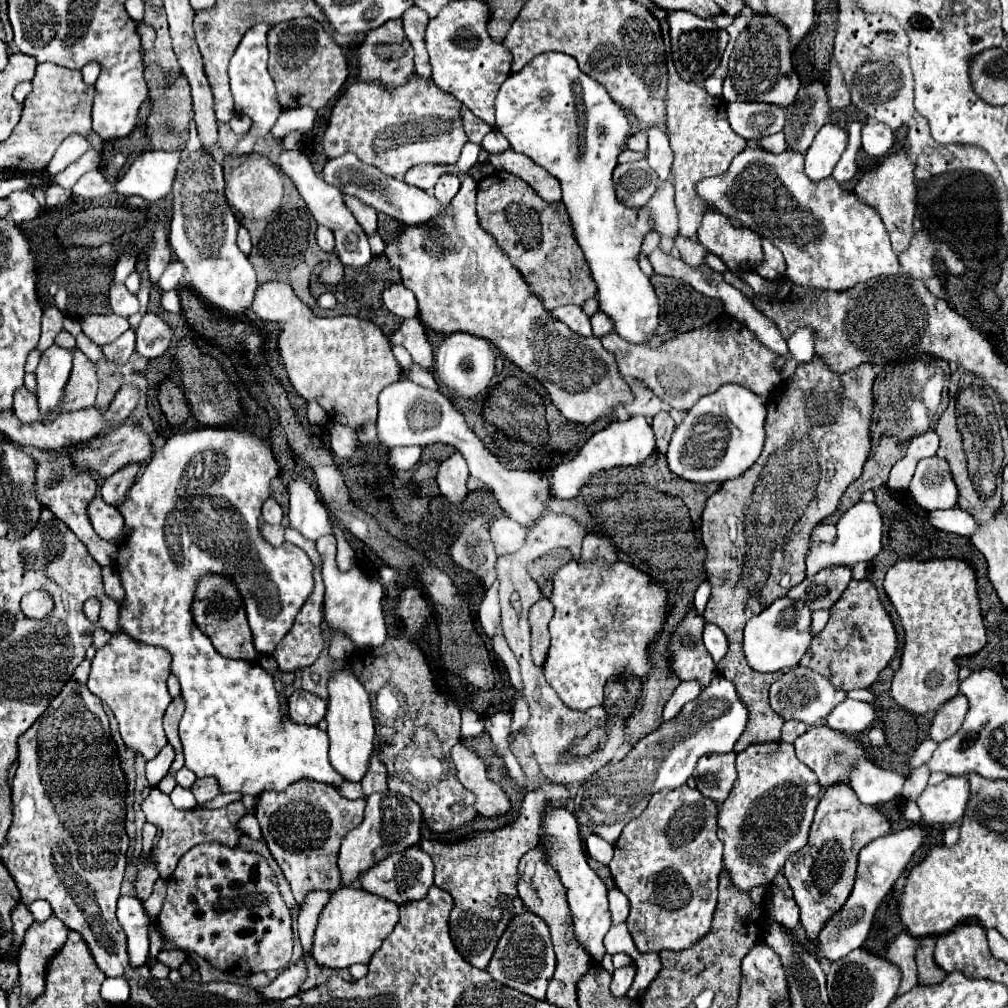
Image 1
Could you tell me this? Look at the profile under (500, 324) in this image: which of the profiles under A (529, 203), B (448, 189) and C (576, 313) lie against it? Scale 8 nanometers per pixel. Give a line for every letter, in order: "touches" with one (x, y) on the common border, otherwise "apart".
A: touches (505, 253)
B: touches (457, 191)
C: touches (569, 327)

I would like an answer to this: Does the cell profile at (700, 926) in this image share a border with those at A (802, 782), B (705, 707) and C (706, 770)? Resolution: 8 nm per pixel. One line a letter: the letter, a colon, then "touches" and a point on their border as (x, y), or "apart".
A: touches (719, 838)
B: touches (646, 807)
C: touches (706, 797)

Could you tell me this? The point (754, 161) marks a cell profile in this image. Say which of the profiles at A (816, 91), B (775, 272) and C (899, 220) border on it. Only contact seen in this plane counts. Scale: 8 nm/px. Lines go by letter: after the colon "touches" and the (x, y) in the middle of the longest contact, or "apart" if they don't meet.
A: touches (795, 151)
B: touches (780, 251)
C: touches (880, 219)

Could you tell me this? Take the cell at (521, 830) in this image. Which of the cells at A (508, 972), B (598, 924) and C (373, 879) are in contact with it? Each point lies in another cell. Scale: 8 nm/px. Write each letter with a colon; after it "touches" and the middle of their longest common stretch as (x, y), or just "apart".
A: touches (501, 935)
B: touches (541, 819)
C: touches (431, 861)

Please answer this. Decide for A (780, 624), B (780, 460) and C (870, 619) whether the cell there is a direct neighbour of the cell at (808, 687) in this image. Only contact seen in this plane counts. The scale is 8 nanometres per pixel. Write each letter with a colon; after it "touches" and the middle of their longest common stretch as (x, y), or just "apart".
A: touches (791, 667)
B: touches (769, 699)
C: touches (824, 677)

